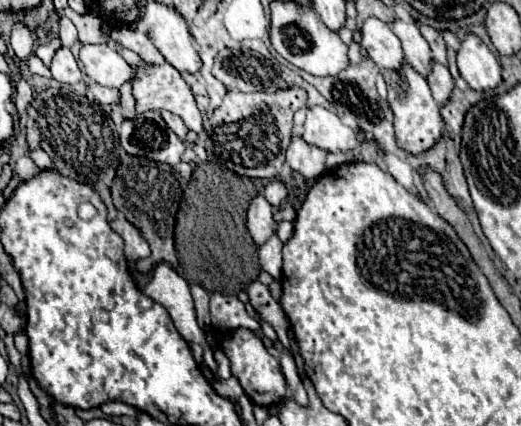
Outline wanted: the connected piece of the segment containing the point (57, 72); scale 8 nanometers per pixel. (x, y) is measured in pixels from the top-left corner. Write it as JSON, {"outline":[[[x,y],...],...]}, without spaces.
{"outline":[[[60,48],[52,60],[50,66],[52,76],[62,84],[78,84],[82,80],[82,70],[78,66],[78,60],[68,48]]]}

